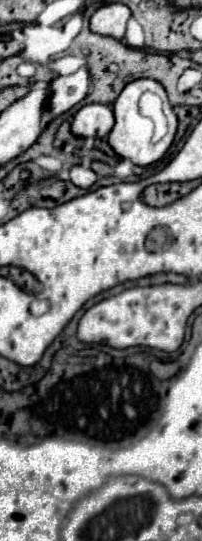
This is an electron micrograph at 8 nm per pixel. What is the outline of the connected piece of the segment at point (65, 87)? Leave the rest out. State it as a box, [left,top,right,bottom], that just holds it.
[46,67,90,119]

